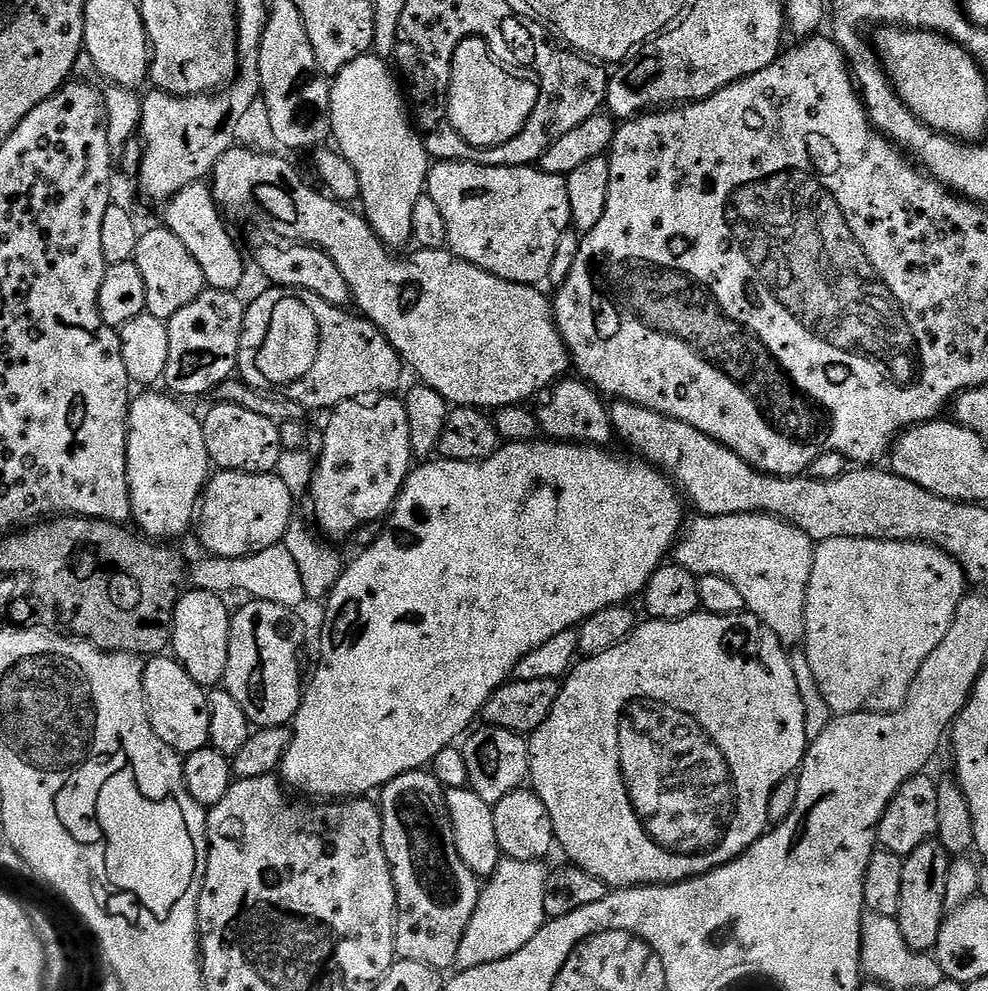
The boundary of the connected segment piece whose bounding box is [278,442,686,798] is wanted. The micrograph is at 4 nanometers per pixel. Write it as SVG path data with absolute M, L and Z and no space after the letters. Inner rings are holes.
M583 442L540 443L505 443L503 446L497 448L493 456L485 460L446 460L436 458L433 464L426 464L430 462L421 463L424 464L421 468L420 465L413 467L412 471L408 473L408 477L404 479L400 497L393 504L391 513L383 525L385 528L380 532L380 537L357 560L352 560L349 564L347 561L346 567L341 571L338 579L336 579L336 585L332 587L332 591L326 597L326 603L328 605L324 608L324 625L320 628L320 665L317 666L316 673L312 676L312 681L309 684L307 681L306 687L303 689L300 709L296 712L296 718L290 725L292 741L278 769L283 783L289 789L297 788L300 792L309 792L312 795L309 797L312 798L364 798L372 794L368 792L374 791L373 793L375 793L377 790L383 789L384 785L389 784L391 780L398 778L402 774L419 772L425 766L431 765L433 758L443 748L453 747L477 723L475 720L478 720L478 717L483 713L488 699L502 685L509 683L510 677L515 673L518 662L522 658L526 658L526 654L534 654L534 650L538 650L538 646L543 646L545 642L550 642L550 638L554 638L558 634L573 631L577 626L583 624L585 620L589 620L594 614L598 614L598 610L606 610L615 604L624 604L628 602L631 596L639 597L643 593L645 586L650 582L652 575L660 569L661 564L665 563L667 556L664 555L667 552L669 555L675 549L676 542L680 539L682 529L685 527L684 508L686 509L686 504L675 483L661 469L654 468L651 464L639 458L632 458L632 461L619 460L618 457L611 456L608 450L605 450L603 447L593 446Z

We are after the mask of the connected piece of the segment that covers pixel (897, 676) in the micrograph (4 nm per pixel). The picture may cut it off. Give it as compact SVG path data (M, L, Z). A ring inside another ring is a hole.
M830 538L819 541L812 554L810 582L806 590L804 603L804 638L802 650L810 662L810 670L814 670L814 678L818 682L818 690L822 698L826 698L828 708L833 714L845 712L897 712L906 702L906 694L926 658L946 638L946 630L950 630L950 622L954 622L958 606L966 595L966 577L960 563L947 556L941 548L933 544L921 544L919 540L867 540L866 538Z

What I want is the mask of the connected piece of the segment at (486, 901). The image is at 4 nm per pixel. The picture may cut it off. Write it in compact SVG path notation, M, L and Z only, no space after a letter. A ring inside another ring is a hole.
M501 859L495 874L487 877L481 887L470 926L466 926L466 934L462 934L462 946L458 946L455 963L459 971L474 970L474 966L486 966L510 958L510 954L518 954L518 950L538 934L546 922L542 898L546 894L549 869L544 866L538 860Z

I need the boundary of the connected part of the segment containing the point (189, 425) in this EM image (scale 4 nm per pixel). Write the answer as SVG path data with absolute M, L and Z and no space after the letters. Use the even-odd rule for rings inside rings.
M160 390L141 391L144 393L131 401L128 410L128 493L132 507L131 523L137 524L139 535L153 542L164 542L167 536L180 536L191 524L193 527L204 485L210 479L210 461L203 423L197 417L195 420L180 405L183 403L179 399L156 391Z

